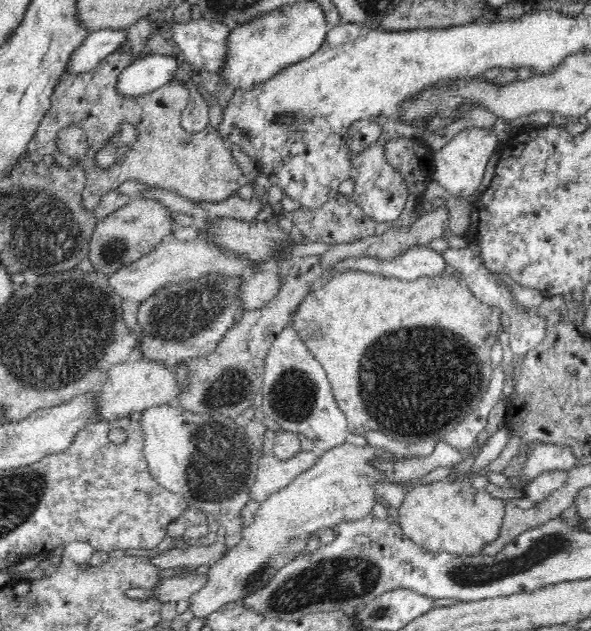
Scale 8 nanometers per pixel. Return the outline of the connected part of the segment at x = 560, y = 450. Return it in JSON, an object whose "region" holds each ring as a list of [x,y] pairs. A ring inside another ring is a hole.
{"region":[[[536,443],[531,445],[530,452],[523,464],[523,476],[530,483],[542,472],[548,472],[548,470],[567,471],[574,464],[574,455],[567,446]]]}

